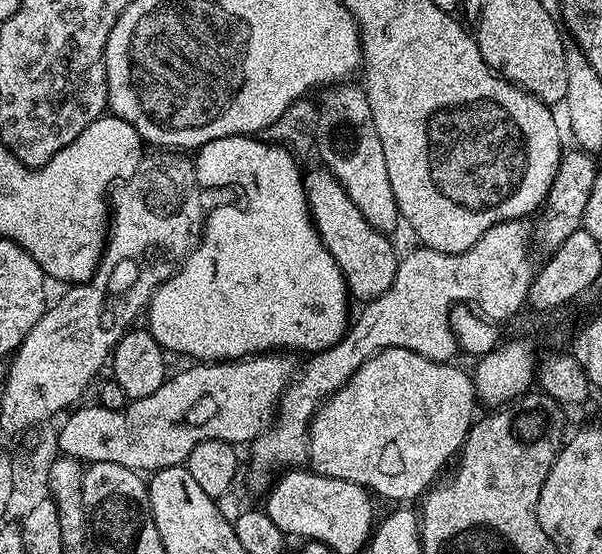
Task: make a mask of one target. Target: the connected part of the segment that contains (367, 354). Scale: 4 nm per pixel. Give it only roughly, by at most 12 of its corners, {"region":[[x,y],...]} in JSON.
{"region":[[527,221],[466,252],[412,248],[394,284],[289,382],[248,482],[308,461],[316,410],[378,352],[452,362],[450,316],[526,306]]}

